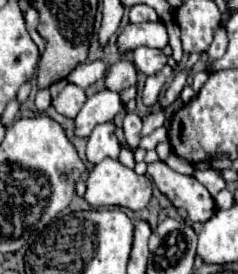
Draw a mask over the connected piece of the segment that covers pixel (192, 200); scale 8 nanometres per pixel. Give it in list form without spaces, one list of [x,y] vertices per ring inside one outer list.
[[[165,162],[147,164],[147,174],[175,208],[185,208],[191,222],[207,222],[217,212],[213,196],[193,176],[179,174]]]

